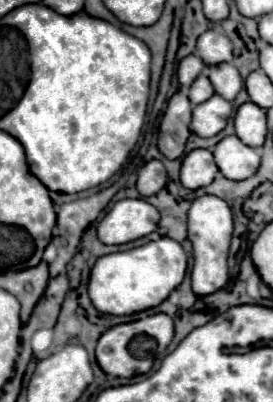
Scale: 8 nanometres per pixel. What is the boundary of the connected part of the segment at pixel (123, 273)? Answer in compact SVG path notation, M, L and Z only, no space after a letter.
M160 238L144 246L100 256L92 268L88 294L94 306L104 314L124 316L132 312L142 312L158 306L168 298L168 294L180 286L186 272L186 252L172 238Z

